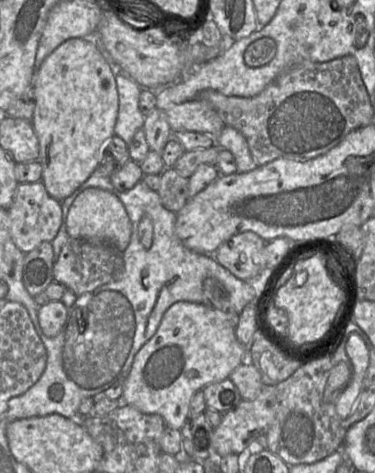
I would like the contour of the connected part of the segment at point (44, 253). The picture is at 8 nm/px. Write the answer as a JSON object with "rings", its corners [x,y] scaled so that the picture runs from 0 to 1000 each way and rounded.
{"rings":[[[112,512],[64,541],[61,598],[93,630],[147,594],[141,564],[147,537],[133,512]]]}

